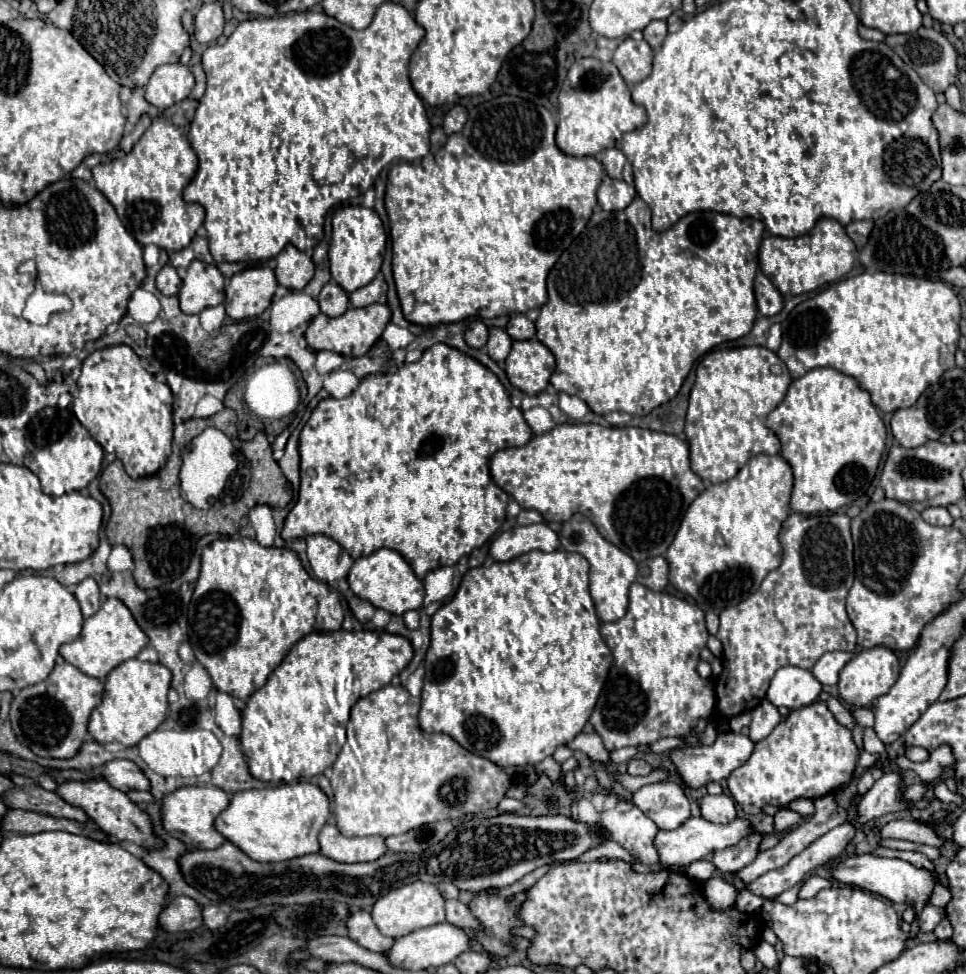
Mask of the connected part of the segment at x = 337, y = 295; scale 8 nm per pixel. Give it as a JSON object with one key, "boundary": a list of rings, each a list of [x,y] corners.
{"boundary":[[[327,282],[323,288],[321,288],[321,294],[319,294],[319,306],[321,306],[321,312],[323,314],[329,314],[329,318],[337,318],[341,314],[345,314],[345,310],[349,308],[349,296],[347,292],[337,284],[337,282]]]}

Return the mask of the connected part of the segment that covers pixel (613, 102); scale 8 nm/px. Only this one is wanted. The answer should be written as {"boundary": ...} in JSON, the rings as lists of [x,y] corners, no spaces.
{"boundary":[[[579,58],[573,62],[559,92],[557,109],[557,146],[569,156],[591,156],[607,148],[615,148],[613,130],[617,126],[617,118],[629,118],[629,130],[647,122],[645,108],[631,100],[631,90],[621,78],[617,66],[597,58]]]}

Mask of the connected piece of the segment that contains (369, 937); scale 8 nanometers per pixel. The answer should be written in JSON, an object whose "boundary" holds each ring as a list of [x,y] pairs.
{"boundary":[[[355,910],[347,918],[347,936],[357,942],[359,946],[371,950],[371,952],[387,952],[393,944],[393,938],[383,936],[375,922],[371,920],[371,914],[367,910]]]}

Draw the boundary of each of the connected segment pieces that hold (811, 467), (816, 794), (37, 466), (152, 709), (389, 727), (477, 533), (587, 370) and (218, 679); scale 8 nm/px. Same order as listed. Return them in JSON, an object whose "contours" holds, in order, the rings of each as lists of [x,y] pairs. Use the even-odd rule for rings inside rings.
{"contours":[[[[815,368],[791,382],[785,400],[767,416],[765,426],[781,440],[781,456],[793,468],[795,484],[791,492],[791,510],[799,514],[833,512],[861,498],[881,462],[885,450],[885,424],[877,414],[869,394],[859,388],[857,380],[837,372],[835,368]]],[[[817,700],[777,724],[769,738],[757,742],[751,758],[731,772],[727,788],[745,814],[759,814],[763,806],[777,800],[789,804],[797,798],[817,800],[835,792],[851,780],[861,750],[853,742],[852,731],[841,726],[825,702]]],[[[43,408],[27,426],[27,454],[25,466],[39,476],[41,488],[49,496],[61,496],[85,488],[99,472],[103,462],[103,448],[81,426],[75,414],[59,408]]],[[[138,655],[107,674],[103,700],[91,712],[87,732],[99,744],[119,742],[123,746],[135,746],[145,734],[153,732],[167,716],[167,692],[171,686],[171,672],[153,662],[137,660]]],[[[391,684],[351,708],[347,742],[333,764],[337,778],[331,776],[333,816],[343,836],[389,838],[429,822],[497,808],[505,796],[511,776],[501,766],[467,752],[447,734],[423,732],[417,714],[419,698]]],[[[433,344],[429,350],[423,352],[419,362],[403,364],[393,374],[365,376],[353,394],[349,394],[341,400],[325,398],[317,404],[317,408],[313,410],[311,418],[307,420],[307,424],[303,426],[303,430],[299,434],[301,488],[299,488],[297,504],[285,518],[281,536],[283,536],[283,540],[293,540],[293,538],[301,538],[301,534],[325,534],[325,536],[333,538],[335,542],[339,542],[351,554],[351,558],[369,556],[371,552],[375,552],[379,548],[391,548],[391,550],[397,550],[407,560],[407,564],[413,568],[417,578],[423,580],[425,574],[429,570],[435,570],[437,566],[455,566],[459,558],[467,556],[473,549],[483,546],[501,528],[501,524],[505,520],[505,508],[509,504],[509,496],[491,480],[489,460],[499,450],[523,446],[525,442],[529,442],[531,436],[533,436],[533,432],[529,430],[529,424],[525,422],[523,412],[511,404],[509,396],[505,394],[503,384],[489,368],[485,368],[471,356],[459,352],[457,348],[451,348],[447,344]]],[[[637,196],[625,210],[605,214],[605,210],[595,210],[585,230],[573,240],[573,244],[561,254],[561,258],[555,262],[547,276],[547,304],[541,308],[539,318],[535,320],[537,326],[537,338],[551,350],[555,356],[555,372],[551,374],[551,386],[559,392],[567,392],[571,396],[579,396],[595,414],[609,414],[609,412],[627,412],[633,416],[645,416],[653,408],[669,402],[679,392],[685,376],[693,368],[693,362],[699,360],[705,352],[709,352],[713,346],[737,340],[751,332],[751,326],[757,316],[757,302],[753,294],[753,278],[757,274],[757,252],[759,244],[763,240],[765,226],[759,220],[753,218],[737,218],[729,214],[719,212],[693,212],[683,216],[679,222],[675,222],[665,232],[655,232],[651,228],[651,210],[649,206]]],[[[249,538],[215,540],[203,548],[201,574],[191,604],[193,616],[189,620],[189,642],[197,660],[207,668],[219,692],[227,692],[241,700],[247,700],[265,684],[267,676],[305,634],[339,630],[343,624],[343,608],[337,590],[311,578],[293,550],[277,546],[265,548]]]]}

